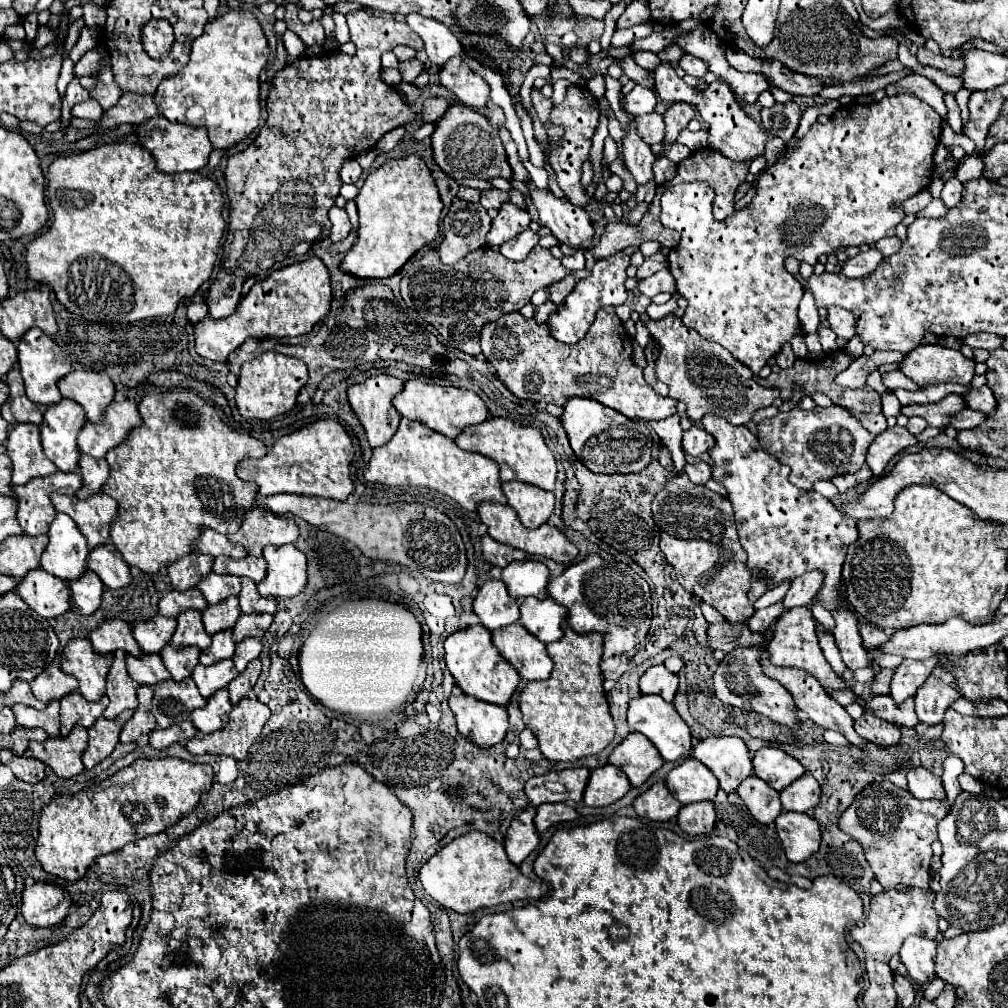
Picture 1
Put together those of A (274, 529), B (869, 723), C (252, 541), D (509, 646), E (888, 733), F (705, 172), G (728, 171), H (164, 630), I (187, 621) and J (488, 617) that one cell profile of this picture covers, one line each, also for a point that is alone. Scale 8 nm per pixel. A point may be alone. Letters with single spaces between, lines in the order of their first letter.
A C
B E
D
F G
H
I
J

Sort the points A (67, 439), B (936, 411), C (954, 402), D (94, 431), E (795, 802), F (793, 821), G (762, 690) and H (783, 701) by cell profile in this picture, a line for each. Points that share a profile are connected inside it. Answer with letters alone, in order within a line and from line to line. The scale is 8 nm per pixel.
A
B C
D
E
F
G H

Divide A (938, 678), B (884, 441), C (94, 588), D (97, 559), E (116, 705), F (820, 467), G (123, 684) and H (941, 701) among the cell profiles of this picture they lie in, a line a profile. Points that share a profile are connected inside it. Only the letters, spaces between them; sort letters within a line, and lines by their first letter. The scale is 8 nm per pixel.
A H
B
C
D
E G
F

